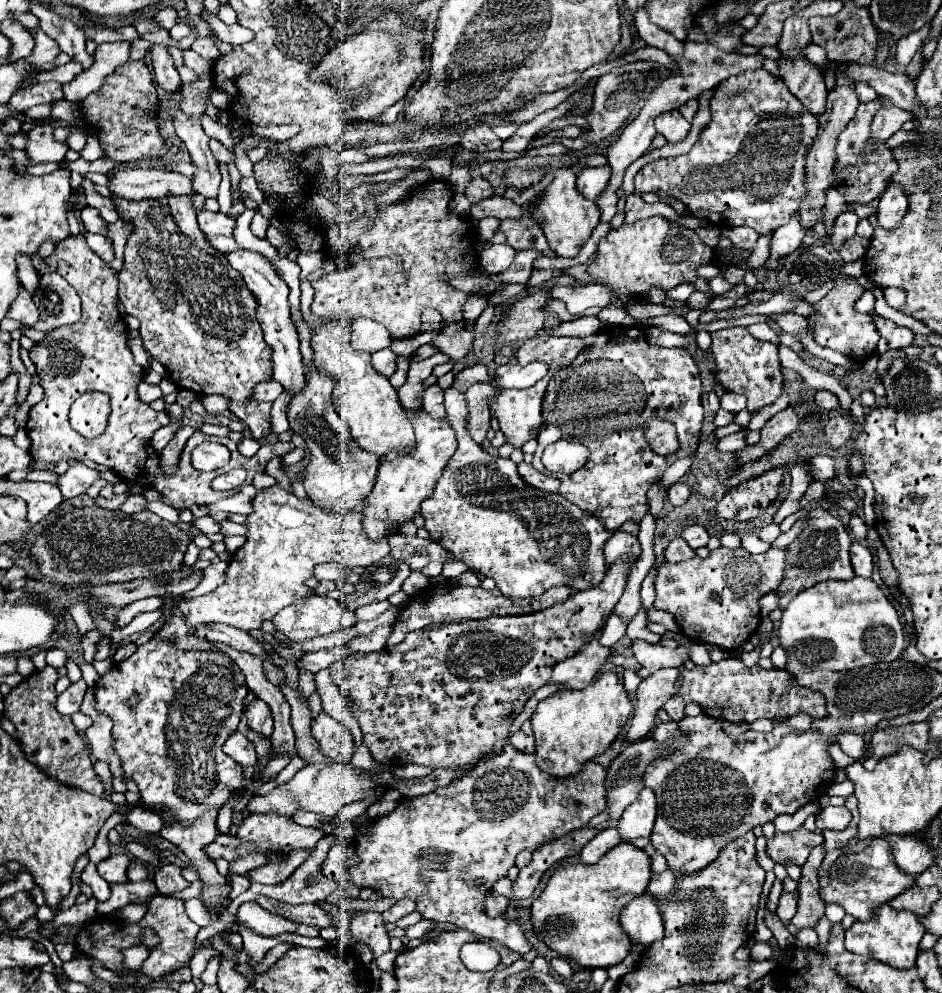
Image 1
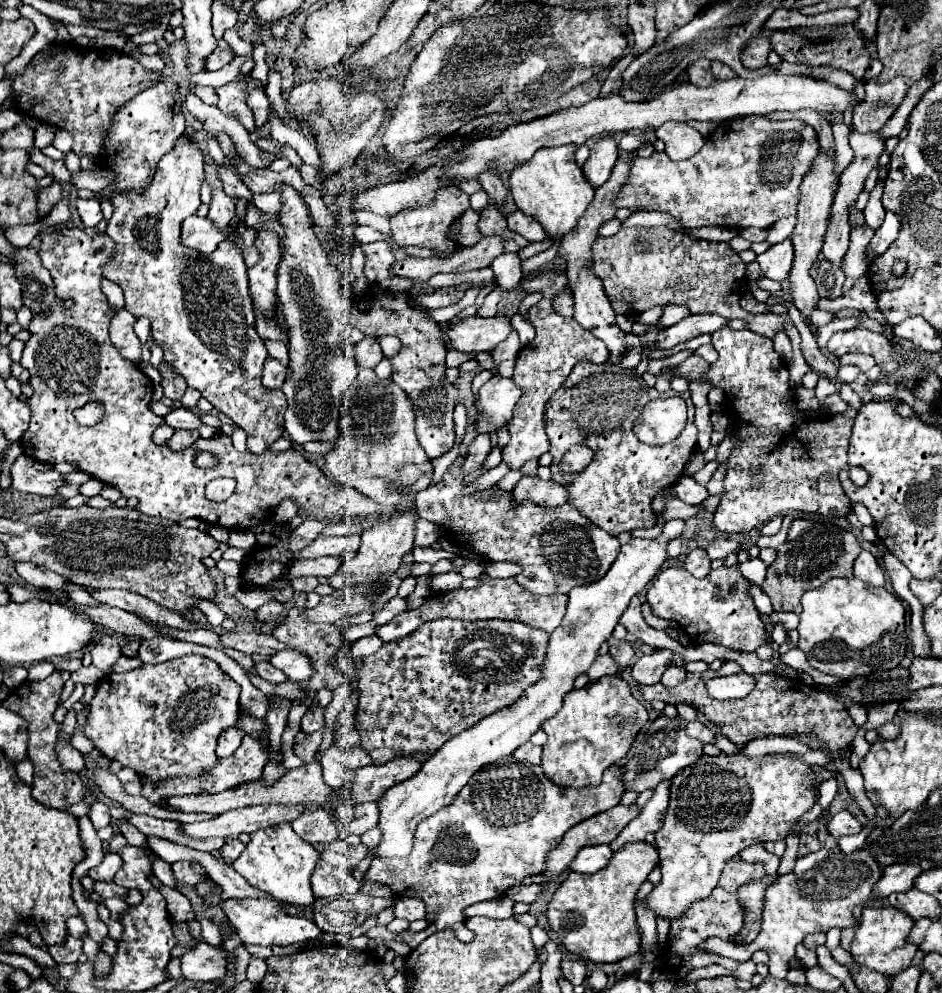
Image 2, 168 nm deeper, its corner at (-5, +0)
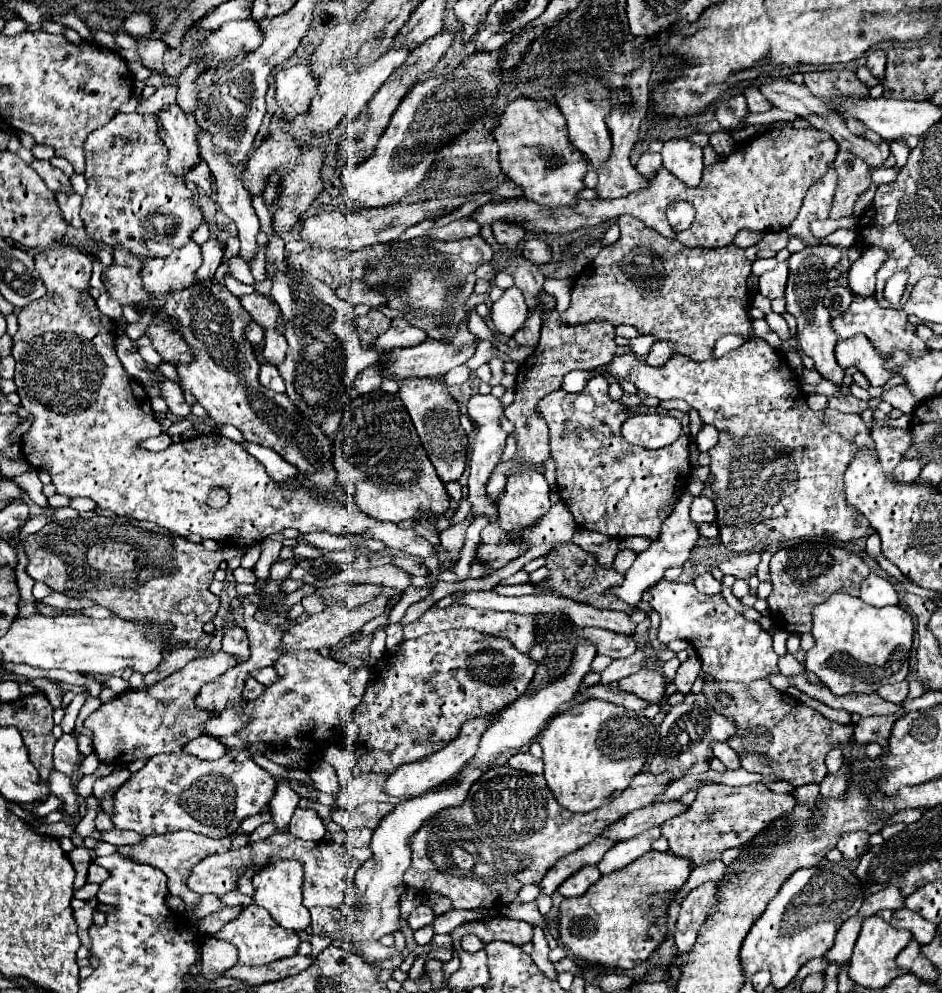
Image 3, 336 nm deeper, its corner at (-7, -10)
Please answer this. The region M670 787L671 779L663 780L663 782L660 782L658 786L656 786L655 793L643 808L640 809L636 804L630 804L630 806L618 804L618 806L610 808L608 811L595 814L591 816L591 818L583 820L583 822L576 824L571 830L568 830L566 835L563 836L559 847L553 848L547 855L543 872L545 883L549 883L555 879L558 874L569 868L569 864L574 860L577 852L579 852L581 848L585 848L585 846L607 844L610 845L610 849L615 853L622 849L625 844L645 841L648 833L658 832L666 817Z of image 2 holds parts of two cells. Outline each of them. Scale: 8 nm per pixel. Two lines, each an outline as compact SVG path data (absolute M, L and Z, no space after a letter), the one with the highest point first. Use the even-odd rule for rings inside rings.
M671 779L663 780L656 786L655 793L641 808L638 816L634 817L624 830L618 833L618 837L610 842L613 853L618 852L625 844L645 841L648 833L660 830L669 805L670 787Z
M618 804L618 806L610 808L608 811L595 814L591 816L591 818L583 820L583 822L576 824L571 830L568 830L566 835L563 836L559 847L553 848L547 855L547 861L543 872L545 883L549 883L555 879L558 874L569 868L569 864L574 860L577 852L579 852L581 848L594 845L610 845L610 842L618 837L618 833L624 830L624 827L626 827L634 817L638 816L639 812L641 812L641 809L636 806L636 804L630 804L630 806Z

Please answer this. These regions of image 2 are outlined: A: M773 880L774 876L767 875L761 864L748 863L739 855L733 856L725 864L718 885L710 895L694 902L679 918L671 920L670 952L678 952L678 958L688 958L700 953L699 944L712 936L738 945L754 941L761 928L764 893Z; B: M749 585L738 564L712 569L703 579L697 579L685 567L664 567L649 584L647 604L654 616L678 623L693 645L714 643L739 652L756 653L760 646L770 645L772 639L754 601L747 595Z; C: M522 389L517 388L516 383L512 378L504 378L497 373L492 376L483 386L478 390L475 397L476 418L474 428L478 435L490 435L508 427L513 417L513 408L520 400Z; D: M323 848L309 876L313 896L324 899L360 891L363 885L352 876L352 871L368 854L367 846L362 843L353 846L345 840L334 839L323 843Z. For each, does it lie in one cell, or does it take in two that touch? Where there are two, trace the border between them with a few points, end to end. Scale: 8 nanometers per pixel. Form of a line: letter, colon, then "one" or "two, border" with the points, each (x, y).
A: two, border (767, 875), (748, 881), (736, 890), (743, 921), (731, 941)
B: one
C: one
D: one

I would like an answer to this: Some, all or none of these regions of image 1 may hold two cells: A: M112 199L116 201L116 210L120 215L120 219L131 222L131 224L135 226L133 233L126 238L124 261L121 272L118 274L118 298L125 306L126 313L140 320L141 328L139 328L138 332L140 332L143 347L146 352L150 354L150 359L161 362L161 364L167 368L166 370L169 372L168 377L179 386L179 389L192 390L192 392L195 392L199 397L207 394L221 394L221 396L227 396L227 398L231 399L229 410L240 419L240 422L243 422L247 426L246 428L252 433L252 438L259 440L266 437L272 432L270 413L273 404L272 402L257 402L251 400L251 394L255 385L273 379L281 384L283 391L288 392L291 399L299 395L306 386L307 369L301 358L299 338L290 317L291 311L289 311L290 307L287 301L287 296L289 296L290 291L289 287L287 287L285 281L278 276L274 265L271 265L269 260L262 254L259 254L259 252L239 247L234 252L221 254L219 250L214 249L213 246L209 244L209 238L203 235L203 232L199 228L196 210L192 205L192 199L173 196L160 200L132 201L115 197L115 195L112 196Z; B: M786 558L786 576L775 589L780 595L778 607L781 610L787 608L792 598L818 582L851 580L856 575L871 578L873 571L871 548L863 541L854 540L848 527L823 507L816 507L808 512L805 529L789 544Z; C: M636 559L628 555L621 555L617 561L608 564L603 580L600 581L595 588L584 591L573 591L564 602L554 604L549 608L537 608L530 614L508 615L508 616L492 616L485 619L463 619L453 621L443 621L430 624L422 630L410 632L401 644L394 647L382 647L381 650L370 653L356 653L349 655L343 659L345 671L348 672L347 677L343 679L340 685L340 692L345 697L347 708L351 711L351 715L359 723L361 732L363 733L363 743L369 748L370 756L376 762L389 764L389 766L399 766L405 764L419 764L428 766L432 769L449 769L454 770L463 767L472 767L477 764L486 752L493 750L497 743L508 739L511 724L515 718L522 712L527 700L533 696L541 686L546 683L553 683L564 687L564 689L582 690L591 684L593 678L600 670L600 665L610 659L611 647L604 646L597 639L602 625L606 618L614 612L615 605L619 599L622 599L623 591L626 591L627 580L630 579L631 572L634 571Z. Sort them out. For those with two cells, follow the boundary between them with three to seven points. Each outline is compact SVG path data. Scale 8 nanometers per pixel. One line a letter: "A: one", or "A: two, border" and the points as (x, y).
A: two, border (224, 254), (256, 299), (256, 318), (261, 325), (264, 340), (271, 349), (273, 378)
B: two, border (853, 539), (848, 551), (855, 575)
C: two, border (596, 638), (592, 638), (570, 658), (559, 661), (552, 668), (548, 682)

